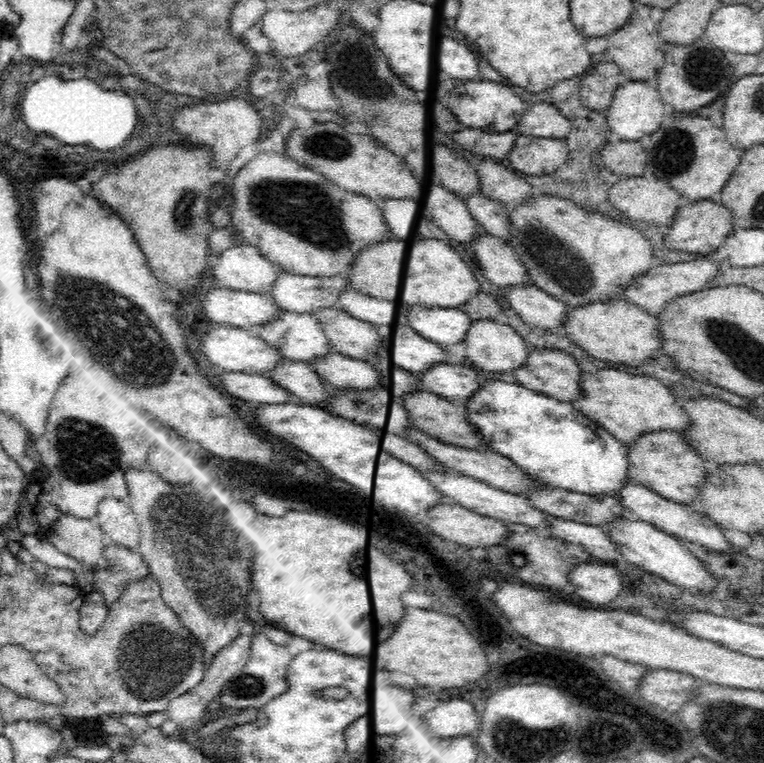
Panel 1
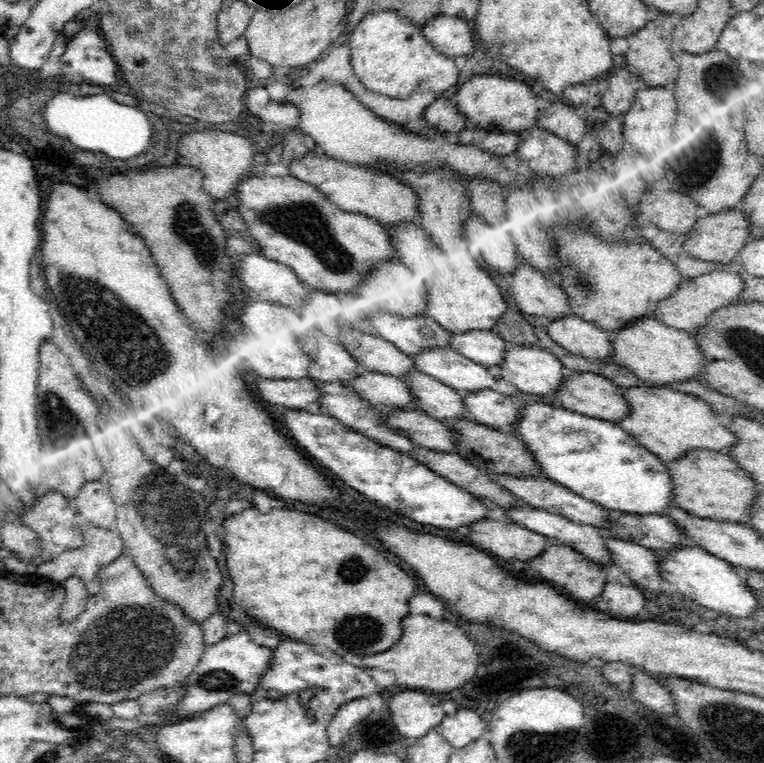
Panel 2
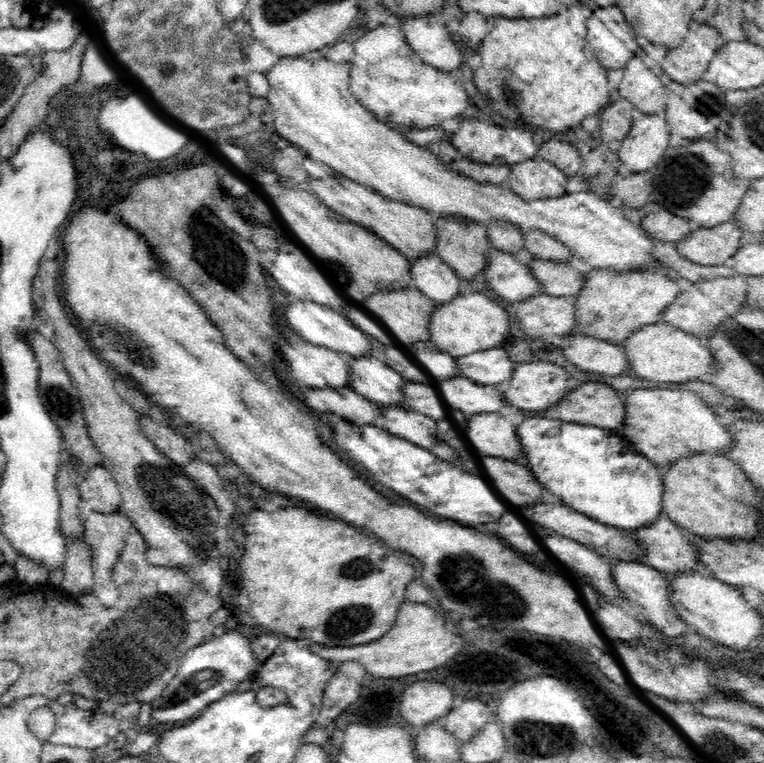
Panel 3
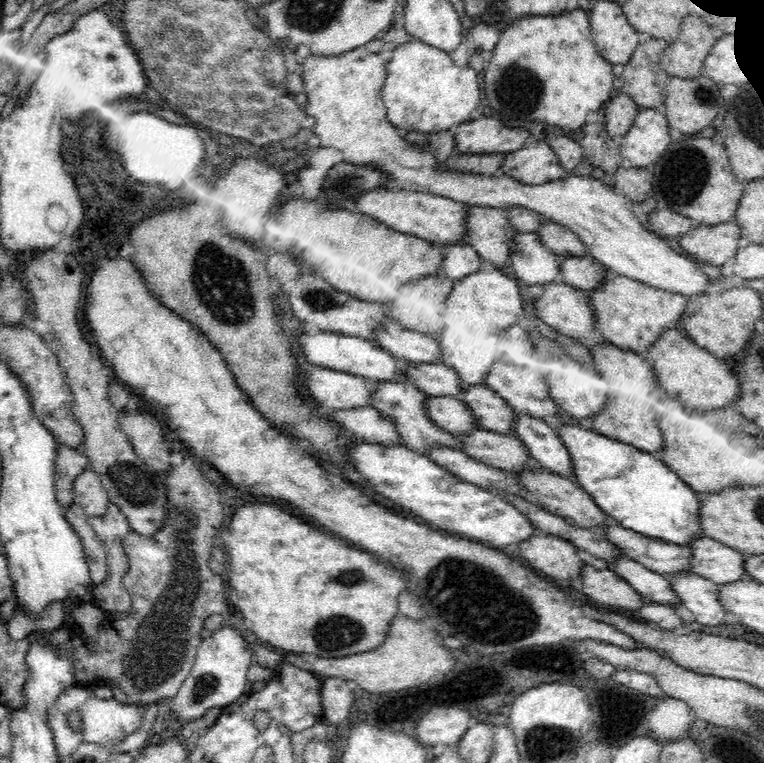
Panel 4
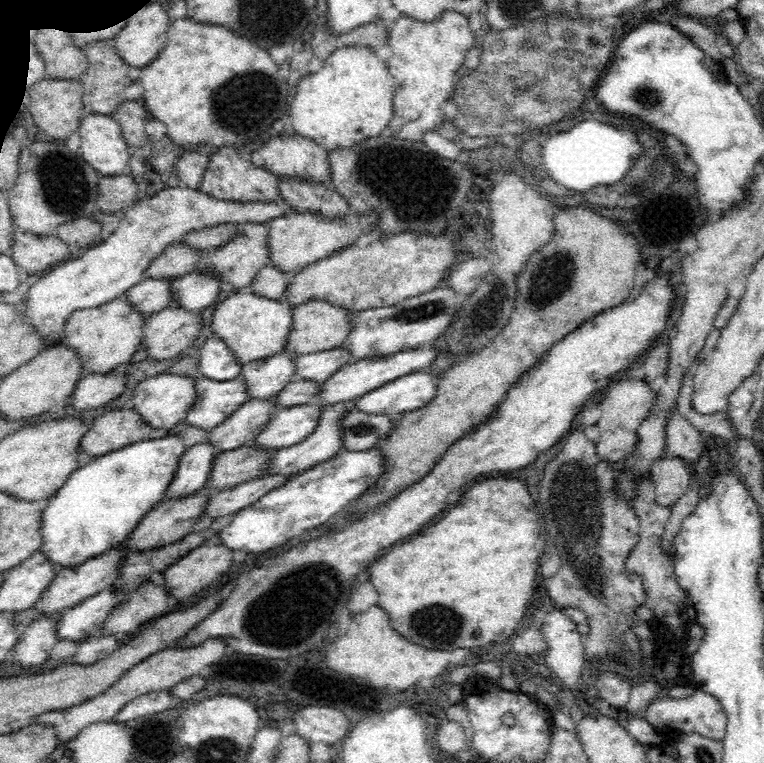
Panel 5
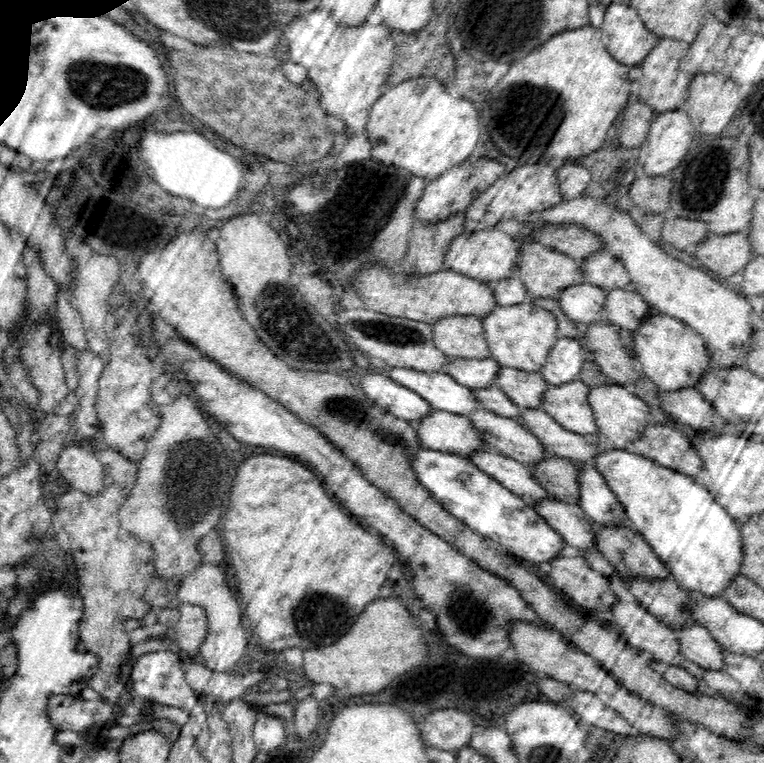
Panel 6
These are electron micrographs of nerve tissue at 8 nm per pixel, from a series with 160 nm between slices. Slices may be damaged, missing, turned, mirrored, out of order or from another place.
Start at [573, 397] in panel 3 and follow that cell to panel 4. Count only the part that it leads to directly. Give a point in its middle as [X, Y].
[626, 422]

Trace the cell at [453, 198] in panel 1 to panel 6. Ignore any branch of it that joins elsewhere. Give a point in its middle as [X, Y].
[585, 303]

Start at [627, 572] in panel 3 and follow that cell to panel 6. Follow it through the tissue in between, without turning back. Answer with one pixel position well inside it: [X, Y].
[756, 680]

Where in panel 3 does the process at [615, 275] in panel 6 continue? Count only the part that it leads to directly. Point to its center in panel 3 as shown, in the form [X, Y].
[543, 247]

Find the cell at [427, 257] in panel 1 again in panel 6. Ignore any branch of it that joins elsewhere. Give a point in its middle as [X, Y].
[518, 337]

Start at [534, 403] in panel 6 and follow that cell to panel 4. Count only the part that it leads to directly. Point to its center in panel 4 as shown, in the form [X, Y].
[474, 359]

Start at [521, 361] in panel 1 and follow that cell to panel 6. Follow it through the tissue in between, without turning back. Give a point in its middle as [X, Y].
[621, 415]

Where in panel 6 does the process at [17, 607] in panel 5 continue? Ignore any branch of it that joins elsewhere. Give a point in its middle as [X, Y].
[749, 599]

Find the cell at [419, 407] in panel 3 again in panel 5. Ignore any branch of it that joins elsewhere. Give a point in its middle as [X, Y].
[286, 427]

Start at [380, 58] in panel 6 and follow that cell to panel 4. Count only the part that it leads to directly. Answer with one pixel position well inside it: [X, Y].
[345, 89]

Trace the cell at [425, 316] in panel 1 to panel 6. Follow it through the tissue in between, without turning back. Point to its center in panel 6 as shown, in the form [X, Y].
[566, 361]

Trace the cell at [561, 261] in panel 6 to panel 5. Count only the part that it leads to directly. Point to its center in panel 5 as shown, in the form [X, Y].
[235, 264]

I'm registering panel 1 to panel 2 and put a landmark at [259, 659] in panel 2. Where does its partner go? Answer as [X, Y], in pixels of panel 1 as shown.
[273, 665]

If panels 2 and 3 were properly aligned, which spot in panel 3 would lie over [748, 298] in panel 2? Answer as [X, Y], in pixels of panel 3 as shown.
[738, 291]

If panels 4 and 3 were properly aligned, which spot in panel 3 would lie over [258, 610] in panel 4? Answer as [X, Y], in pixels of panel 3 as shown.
[261, 602]

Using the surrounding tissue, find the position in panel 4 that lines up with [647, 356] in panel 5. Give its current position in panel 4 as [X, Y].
[120, 367]

